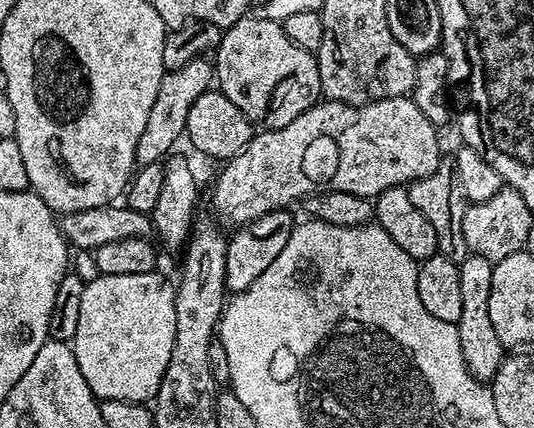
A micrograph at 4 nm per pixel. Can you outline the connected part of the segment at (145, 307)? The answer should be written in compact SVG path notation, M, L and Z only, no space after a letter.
M156 271L145 275L100 275L92 282L84 284L81 295L81 319L77 323L77 335L73 342L77 367L81 367L81 375L85 375L85 383L95 393L96 398L104 401L137 401L147 403L159 392L165 371L169 367L169 359L173 355L173 339L177 335L177 311L175 310L175 285L167 282Z

